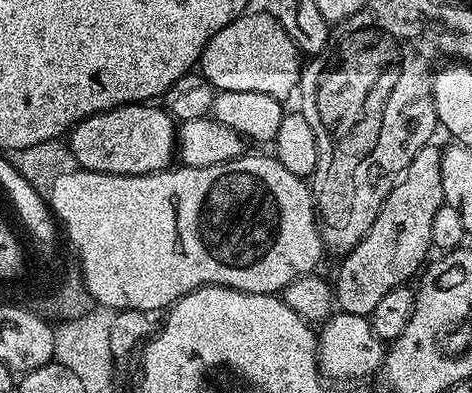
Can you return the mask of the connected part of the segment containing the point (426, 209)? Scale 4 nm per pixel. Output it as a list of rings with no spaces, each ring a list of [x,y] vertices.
[[[429,143],[422,147],[422,151],[418,151],[418,155],[414,155],[410,167],[406,167],[403,177],[382,202],[382,211],[378,211],[374,227],[370,227],[358,247],[345,253],[339,262],[341,265],[336,273],[336,281],[334,277],[334,301],[343,312],[368,317],[385,295],[390,295],[390,291],[400,285],[408,285],[411,277],[413,280],[429,260],[428,249],[433,248],[430,230],[434,224],[434,215],[438,215],[445,205],[440,170],[441,152],[441,146]]]

